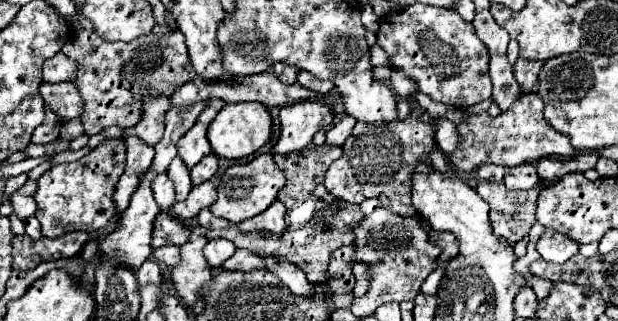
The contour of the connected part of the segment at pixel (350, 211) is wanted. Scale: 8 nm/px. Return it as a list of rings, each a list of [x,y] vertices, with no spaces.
[[[314,146],[300,152],[292,152],[288,156],[274,156],[274,162],[286,174],[286,186],[280,190],[282,202],[286,206],[286,230],[280,236],[274,234],[242,234],[236,226],[228,230],[210,230],[208,240],[212,238],[228,238],[236,244],[236,248],[246,248],[254,254],[278,256],[280,260],[288,260],[302,269],[312,284],[326,281],[330,254],[346,244],[354,242],[354,228],[364,218],[358,204],[348,204],[336,196],[332,196],[324,188],[324,174],[330,164],[342,156],[342,148],[336,146]]]

